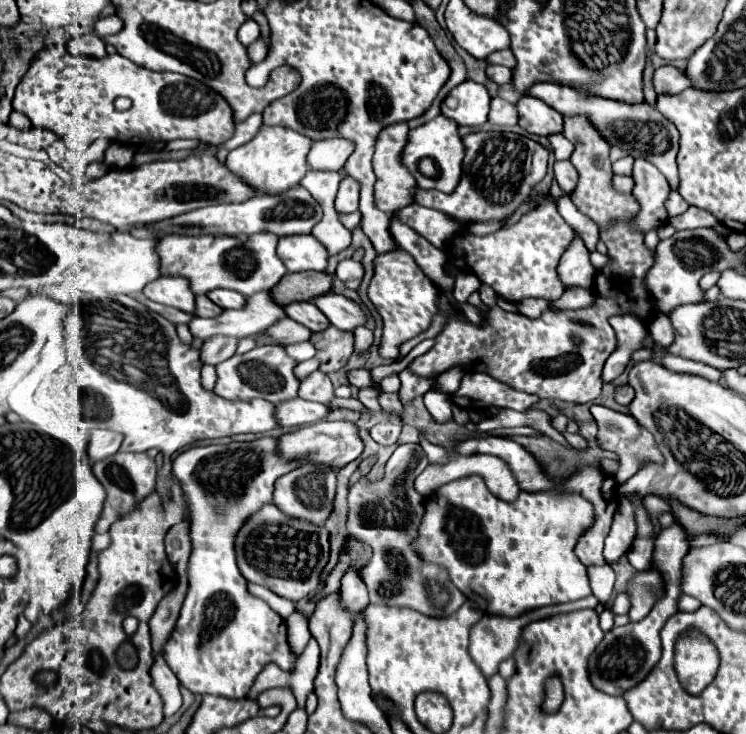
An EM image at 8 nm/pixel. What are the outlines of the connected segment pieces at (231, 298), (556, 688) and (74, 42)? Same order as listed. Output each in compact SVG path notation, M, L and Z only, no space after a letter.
M212 290L212 292L208 292L208 298L226 310L228 308L242 308L246 304L246 298L240 292L232 292L232 290Z
M557 676L549 678L544 688L544 704L542 704L542 712L556 712L560 708L560 704L564 699L564 690L561 680Z
M86 34L86 36L80 36L80 38L72 38L68 48L74 56L92 56L92 58L104 58L106 56L104 42L96 34Z

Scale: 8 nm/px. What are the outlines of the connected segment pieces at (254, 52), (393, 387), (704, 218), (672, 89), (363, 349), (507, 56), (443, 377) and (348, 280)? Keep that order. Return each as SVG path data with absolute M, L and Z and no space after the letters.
M258 38L254 44L248 46L248 54L250 54L250 60L252 60L254 64L262 62L262 60L266 58L266 52L268 52L268 48L266 48L266 44L262 42L262 38Z
M398 375L387 376L382 379L381 390L383 392L393 393L398 392L401 387L401 382Z
M690 206L684 214L672 218L670 224L676 230L694 230L694 228L712 228L714 224L718 224L718 220L710 212Z
M660 66L654 74L654 90L658 94L678 94L692 86L688 74L676 66Z
M356 328L354 330L354 338L356 338L356 344L354 344L354 352L356 354L366 354L374 342L374 336L372 336L372 330L368 328Z
M512 50L494 52L494 54L488 56L488 62L490 62L490 64L502 64L502 66L508 66L508 68L514 68L514 66L516 66L516 58L514 58Z
M460 366L454 367L437 377L434 389L440 390L446 394L453 394L458 390L463 376L464 369L460 368Z
M342 260L336 268L336 276L352 290L356 290L362 282L362 276L364 276L364 268L360 262L356 260Z

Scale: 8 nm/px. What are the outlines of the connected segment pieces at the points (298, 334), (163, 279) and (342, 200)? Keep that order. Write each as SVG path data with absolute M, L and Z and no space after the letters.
M284 318L278 324L274 324L272 328L266 330L268 336L272 336L278 344L294 344L294 342L304 342L310 340L312 332L308 328L304 328L302 324L296 324L296 320Z
M160 276L144 288L144 294L154 302L168 304L184 312L194 312L196 308L196 294L182 276Z
M344 178L340 182L340 190L336 196L336 210L342 214L350 214L358 210L358 182L354 178Z

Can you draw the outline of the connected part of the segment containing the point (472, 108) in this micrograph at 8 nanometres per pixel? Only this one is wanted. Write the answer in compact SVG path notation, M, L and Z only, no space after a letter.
M466 80L450 92L450 98L442 104L442 114L460 126L482 126L488 120L490 100L492 96L484 84Z

